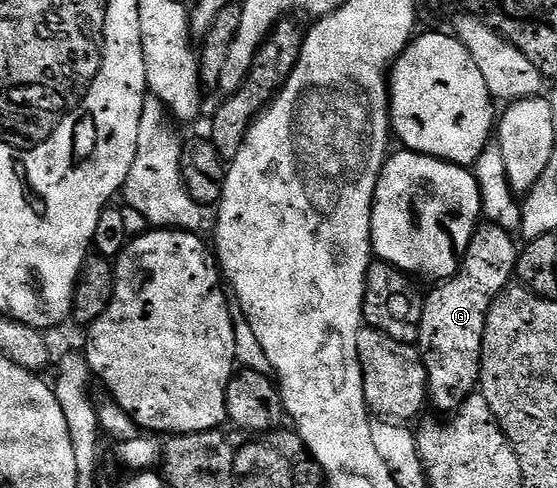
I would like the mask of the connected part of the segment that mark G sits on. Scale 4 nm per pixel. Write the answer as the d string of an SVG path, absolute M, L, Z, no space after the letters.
M486 221L474 230L472 241L462 258L462 265L450 279L441 280L438 287L429 296L425 296L416 344L422 352L422 364L426 370L426 389L429 402L434 403L438 411L453 413L464 400L475 394L480 380L478 374L482 368L482 346L484 345L484 325L488 321L488 309L492 301L505 289L511 286L518 266L519 244L514 244L515 236L496 224Z

